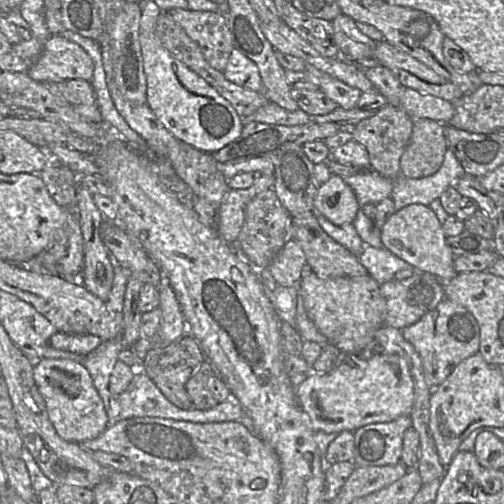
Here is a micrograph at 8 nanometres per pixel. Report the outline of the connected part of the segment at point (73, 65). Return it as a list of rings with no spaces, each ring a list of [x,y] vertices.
[[[51,34],[44,41],[40,56],[26,73],[42,83],[69,79],[90,81],[93,63],[79,45],[60,34]]]

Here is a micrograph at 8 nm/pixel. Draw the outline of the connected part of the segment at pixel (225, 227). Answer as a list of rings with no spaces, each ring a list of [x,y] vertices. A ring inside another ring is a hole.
[[[274,173],[262,175],[258,181],[248,188],[230,189],[217,208],[218,234],[227,242],[237,242],[238,234],[244,220],[246,205],[260,192],[271,188],[274,184]]]

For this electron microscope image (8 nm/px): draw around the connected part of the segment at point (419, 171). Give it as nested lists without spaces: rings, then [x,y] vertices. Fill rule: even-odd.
[[[428,118],[416,119],[400,159],[400,176],[418,179],[433,175],[441,167],[447,149],[444,124]]]

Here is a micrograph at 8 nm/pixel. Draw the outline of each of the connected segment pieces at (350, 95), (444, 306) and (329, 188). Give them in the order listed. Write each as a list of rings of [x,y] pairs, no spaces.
[[[307,64],[306,71],[319,80],[320,89],[339,107],[349,110],[356,107],[362,94],[358,88],[354,88],[345,82]]]
[[[448,298],[401,331],[420,355],[426,381],[433,389],[443,383],[461,361],[479,351],[480,331],[475,317],[465,307]]]
[[[337,174],[318,186],[313,205],[314,211],[335,225],[352,224],[360,210],[353,189]]]

